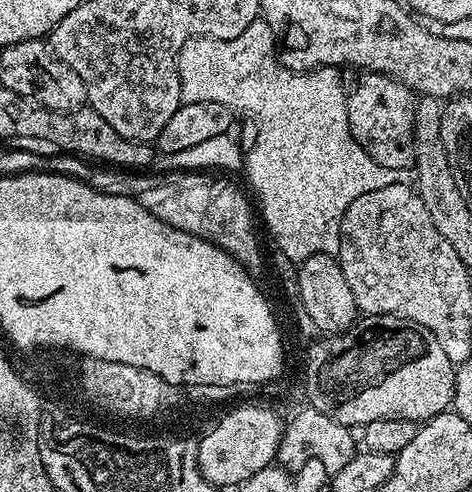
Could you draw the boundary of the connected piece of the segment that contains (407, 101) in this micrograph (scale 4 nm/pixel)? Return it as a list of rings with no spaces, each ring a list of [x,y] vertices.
[[[363,72],[362,77],[355,83],[354,89],[349,90],[346,106],[348,107],[348,127],[352,131],[352,139],[364,147],[380,167],[392,167],[393,169],[410,169],[414,164],[416,147],[414,146],[414,106],[416,94],[404,83],[392,79],[383,73]]]

